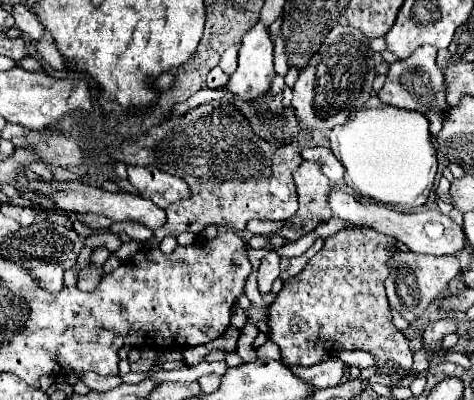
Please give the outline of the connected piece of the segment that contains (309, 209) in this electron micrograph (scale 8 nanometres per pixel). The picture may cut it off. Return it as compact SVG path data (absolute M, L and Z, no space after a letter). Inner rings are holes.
M303 161L303 165L293 173L293 179L299 195L299 209L291 219L283 221L283 227L275 233L287 243L293 243L305 233L313 231L321 219L331 219L329 205L325 205L329 179L319 171L319 167L315 163Z

